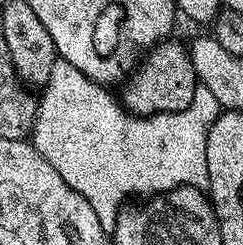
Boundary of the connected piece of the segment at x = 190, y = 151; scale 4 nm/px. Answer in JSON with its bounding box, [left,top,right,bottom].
[32,58,220,229]

